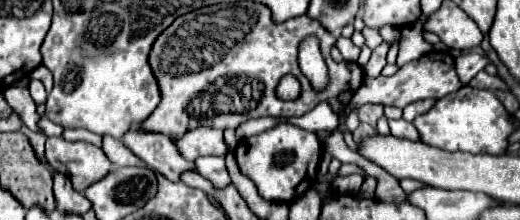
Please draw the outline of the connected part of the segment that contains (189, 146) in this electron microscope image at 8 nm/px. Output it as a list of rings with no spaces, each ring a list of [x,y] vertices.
[[[205,126],[185,134],[185,138],[181,138],[181,142],[177,142],[177,148],[181,150],[181,154],[187,160],[195,160],[199,156],[225,158],[225,154],[227,154],[223,132],[213,130],[213,128],[205,128]]]

